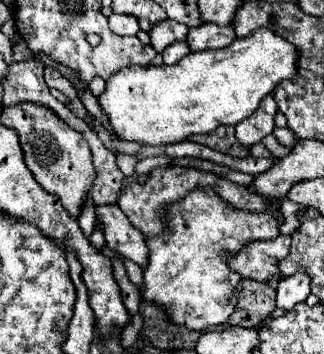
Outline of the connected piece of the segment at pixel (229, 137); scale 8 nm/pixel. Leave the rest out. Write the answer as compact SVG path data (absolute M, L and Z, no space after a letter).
M220 126L216 128L214 132L210 134L200 134L200 136L192 136L188 140L194 140L194 142L200 142L200 144L206 144L208 148L214 148L214 150L220 150L220 152L226 152L234 158L246 158L248 156L248 148L240 146L234 138L234 126Z

